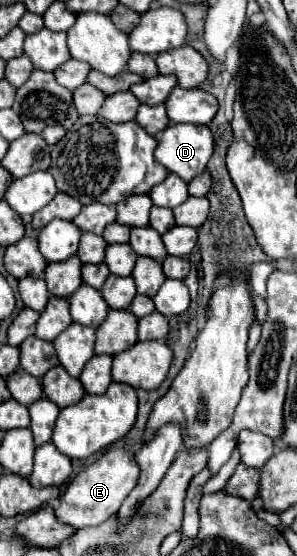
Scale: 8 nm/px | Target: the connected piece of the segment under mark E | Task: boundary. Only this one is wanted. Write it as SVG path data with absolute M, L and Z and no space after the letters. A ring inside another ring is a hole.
M111 448L99 460L95 460L91 466L87 466L83 472L79 472L73 478L67 492L61 496L61 502L55 508L55 514L61 522L71 524L73 528L99 526L117 514L123 500L137 486L139 476L141 472L139 472L139 464L135 462L135 456L127 450Z

